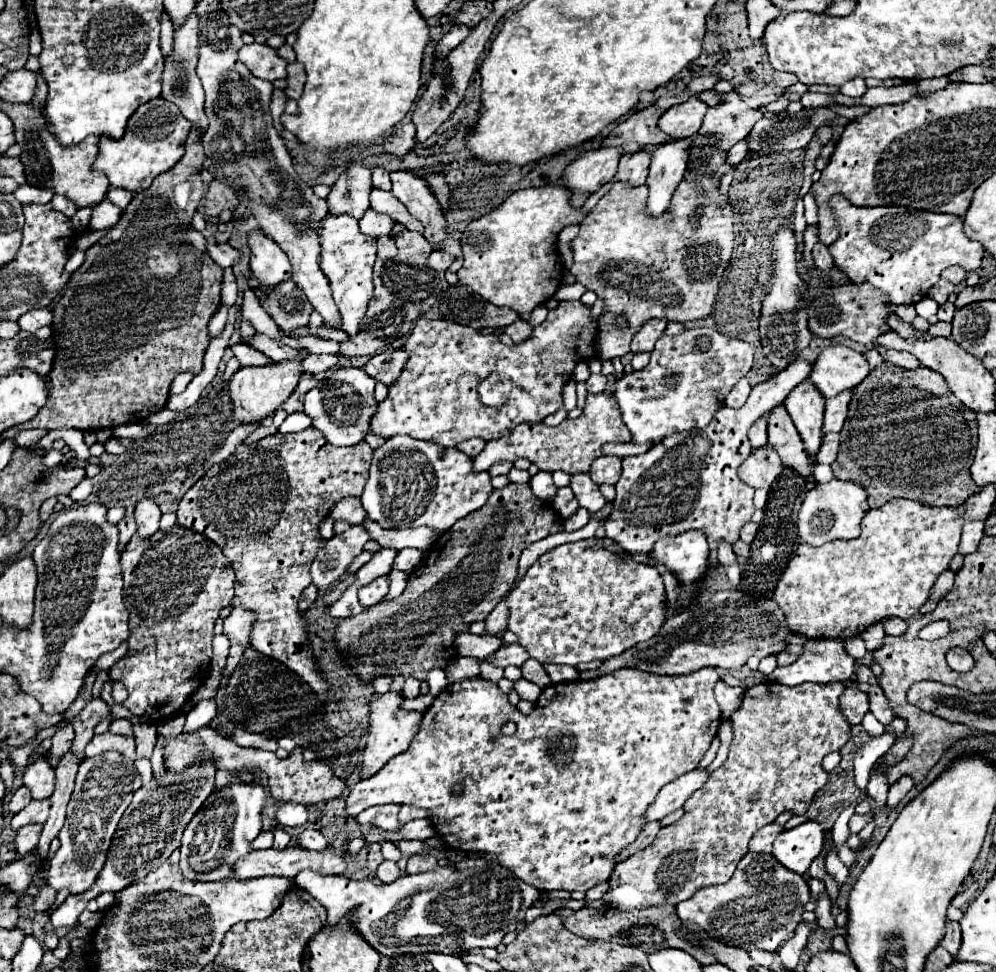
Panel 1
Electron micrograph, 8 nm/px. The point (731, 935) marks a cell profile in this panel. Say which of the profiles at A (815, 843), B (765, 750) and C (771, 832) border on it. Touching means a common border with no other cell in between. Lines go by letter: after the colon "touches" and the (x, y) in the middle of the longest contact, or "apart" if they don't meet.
A: touches (785, 866)
B: touches (716, 883)
C: touches (760, 852)

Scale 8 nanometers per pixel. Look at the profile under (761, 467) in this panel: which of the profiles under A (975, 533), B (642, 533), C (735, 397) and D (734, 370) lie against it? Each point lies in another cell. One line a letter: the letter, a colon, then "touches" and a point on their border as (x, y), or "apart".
A: apart
B: touches (739, 476)
C: apart
D: apart

